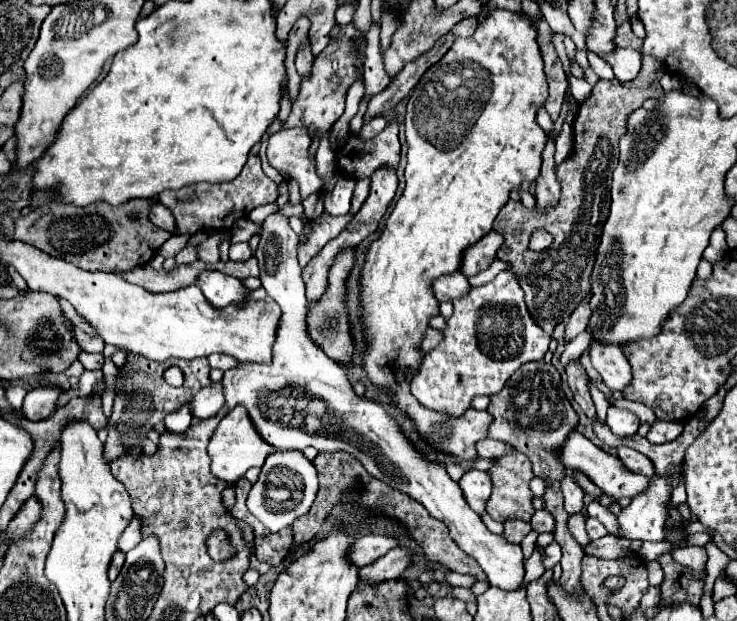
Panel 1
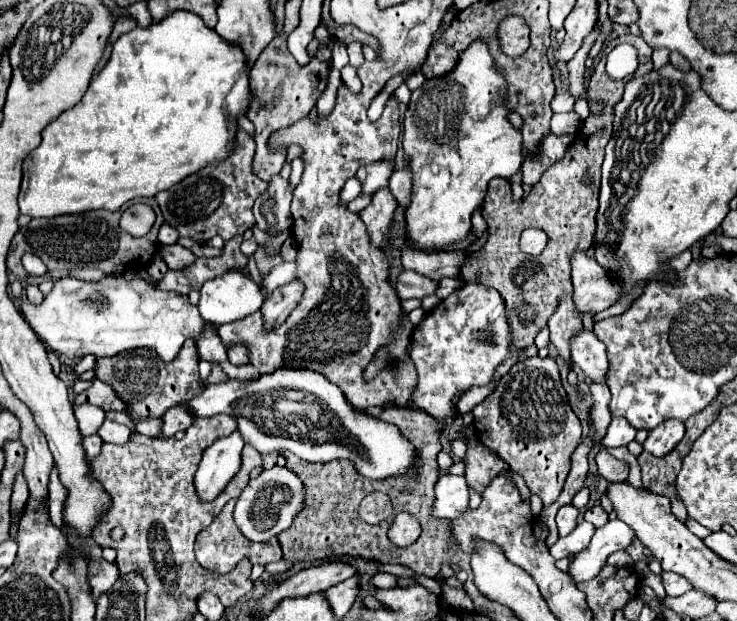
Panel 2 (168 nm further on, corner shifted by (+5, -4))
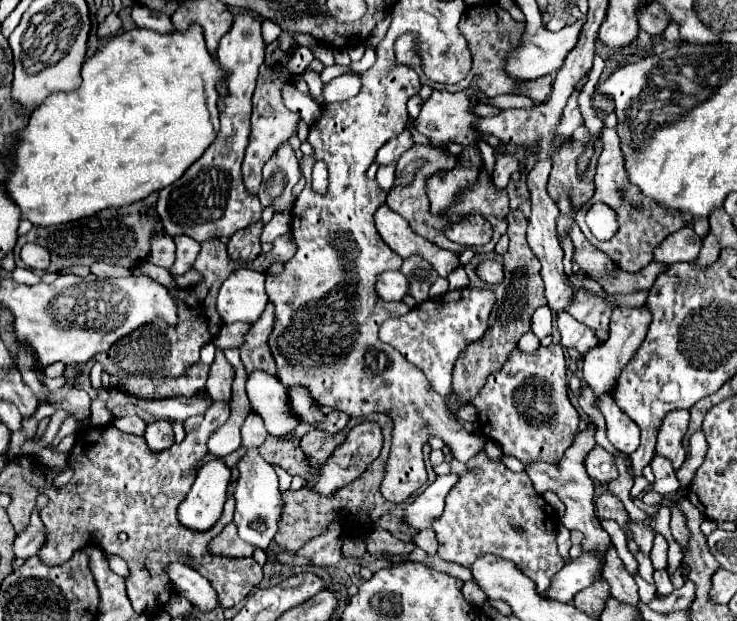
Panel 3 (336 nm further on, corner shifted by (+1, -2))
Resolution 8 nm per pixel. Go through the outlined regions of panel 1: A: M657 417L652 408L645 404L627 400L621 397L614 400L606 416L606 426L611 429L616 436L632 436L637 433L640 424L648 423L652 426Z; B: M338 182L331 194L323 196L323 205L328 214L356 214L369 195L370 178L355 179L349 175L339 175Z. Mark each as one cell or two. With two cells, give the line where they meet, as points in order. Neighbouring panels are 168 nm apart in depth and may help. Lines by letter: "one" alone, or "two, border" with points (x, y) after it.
A: two, border (611, 405), (613, 404), (631, 411), (641, 423)
B: two, border (358, 179), (352, 191), (348, 213)

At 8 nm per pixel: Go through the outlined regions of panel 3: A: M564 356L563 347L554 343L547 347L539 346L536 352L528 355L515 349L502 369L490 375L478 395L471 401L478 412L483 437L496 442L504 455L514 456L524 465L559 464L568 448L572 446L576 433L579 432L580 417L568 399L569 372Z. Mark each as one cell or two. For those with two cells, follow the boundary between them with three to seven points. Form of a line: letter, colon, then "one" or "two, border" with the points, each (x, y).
A: one

